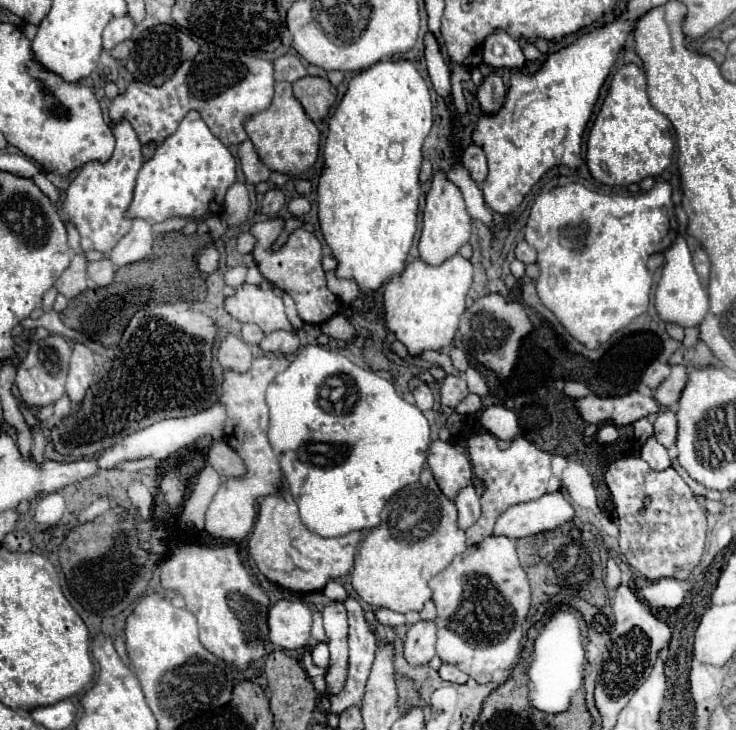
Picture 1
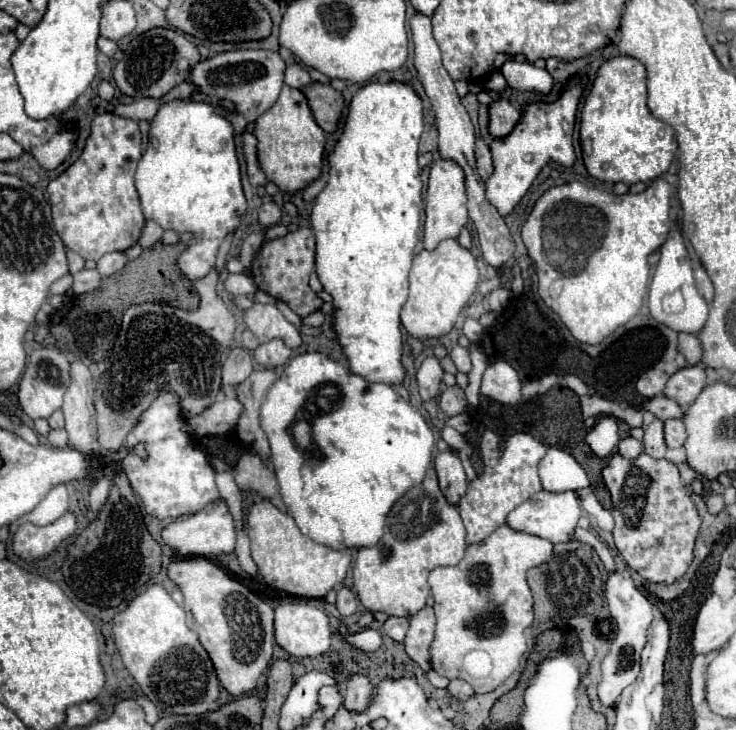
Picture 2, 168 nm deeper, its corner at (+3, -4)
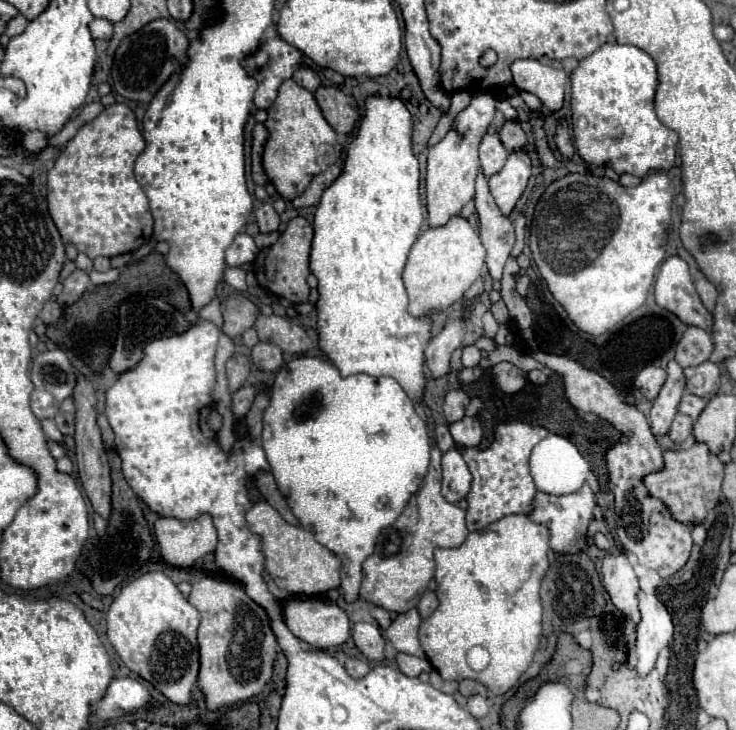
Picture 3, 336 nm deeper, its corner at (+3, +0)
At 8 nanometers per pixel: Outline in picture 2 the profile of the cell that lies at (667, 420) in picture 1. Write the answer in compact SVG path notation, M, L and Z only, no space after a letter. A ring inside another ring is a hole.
M667 419L665 421L665 441L667 441L667 447L675 449L675 447L681 447L685 443L685 423L683 419Z

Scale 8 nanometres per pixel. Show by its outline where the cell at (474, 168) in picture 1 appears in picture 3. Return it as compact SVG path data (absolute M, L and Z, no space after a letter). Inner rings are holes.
M485 135L479 143L479 159L481 159L485 177L495 175L503 167L507 155L509 155L509 151L503 147L503 143L499 141L497 135Z

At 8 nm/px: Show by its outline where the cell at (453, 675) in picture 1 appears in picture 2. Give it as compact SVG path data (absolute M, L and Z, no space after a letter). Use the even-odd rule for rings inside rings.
M453 679L453 681L449 681L447 691L449 691L453 697L457 697L459 701L467 701L467 699L475 693L473 687L471 687L467 681L461 681L461 679Z

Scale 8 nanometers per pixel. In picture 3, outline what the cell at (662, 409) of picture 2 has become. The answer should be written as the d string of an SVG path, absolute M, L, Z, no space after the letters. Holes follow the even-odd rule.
M685 393L683 397L681 397L681 403L679 403L679 411L681 413L685 413L685 415L689 415L691 419L697 419L699 415L701 415L701 409L707 405L707 401L705 399L701 399L701 397L697 397L697 395L689 395L689 393Z

